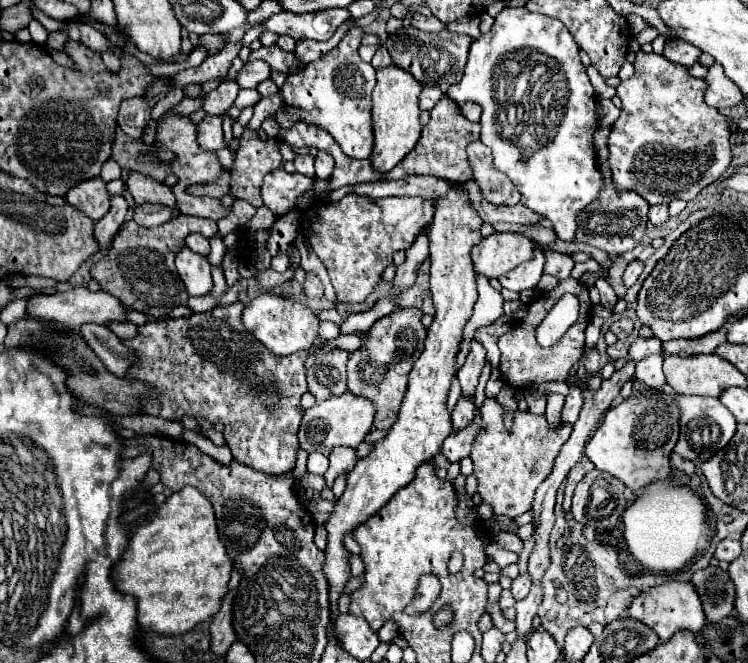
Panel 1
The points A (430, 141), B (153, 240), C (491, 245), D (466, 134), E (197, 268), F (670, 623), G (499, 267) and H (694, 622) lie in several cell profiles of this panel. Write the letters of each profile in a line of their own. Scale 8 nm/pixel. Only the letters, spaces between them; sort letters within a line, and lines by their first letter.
A D
B
C G
E
F H

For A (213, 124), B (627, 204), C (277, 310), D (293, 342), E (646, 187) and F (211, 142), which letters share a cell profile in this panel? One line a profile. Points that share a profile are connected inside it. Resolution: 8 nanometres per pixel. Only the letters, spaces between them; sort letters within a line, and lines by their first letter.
A F
B
C D
E

